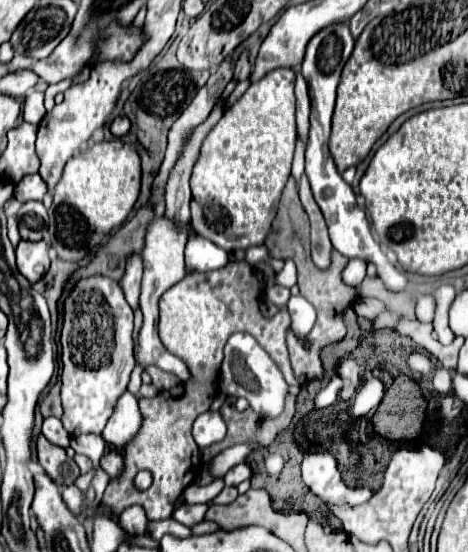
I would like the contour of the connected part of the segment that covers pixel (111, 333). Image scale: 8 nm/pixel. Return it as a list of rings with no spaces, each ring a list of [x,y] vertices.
[[[91,277],[79,281],[65,299],[65,321],[61,331],[63,375],[61,401],[63,425],[71,437],[83,433],[101,435],[113,413],[115,401],[127,389],[133,371],[133,309],[123,297],[117,281],[107,277]]]

